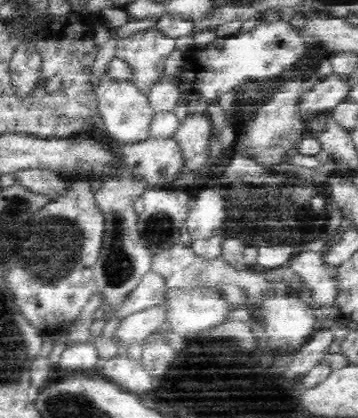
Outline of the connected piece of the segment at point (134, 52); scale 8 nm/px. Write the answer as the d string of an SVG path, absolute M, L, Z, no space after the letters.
M152 28L140 29L140 31L118 40L114 57L123 60L128 65L130 74L128 83L142 96L149 99L155 89L160 89L160 85L164 85L164 63L166 58L182 44L179 40L167 37Z

